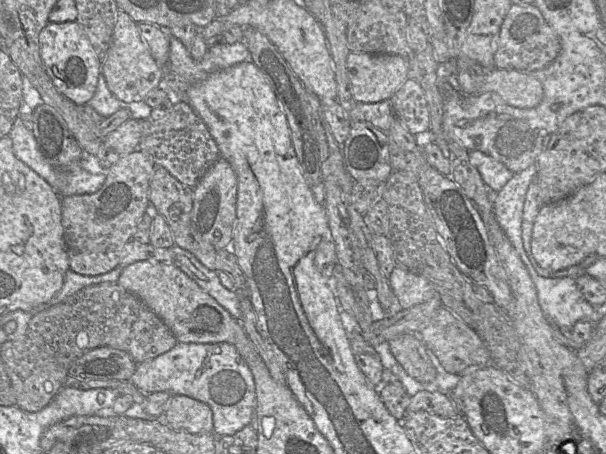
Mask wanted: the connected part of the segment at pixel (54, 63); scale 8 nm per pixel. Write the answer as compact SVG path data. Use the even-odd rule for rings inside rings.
M77 21L48 22L39 34L40 55L56 89L76 105L86 104L94 95L100 74L100 62Z

